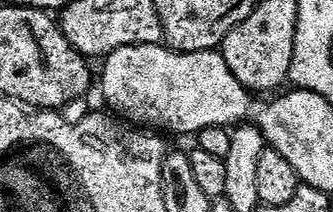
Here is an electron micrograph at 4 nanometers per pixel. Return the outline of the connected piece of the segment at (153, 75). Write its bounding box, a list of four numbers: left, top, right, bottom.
[102,45,239,135]

